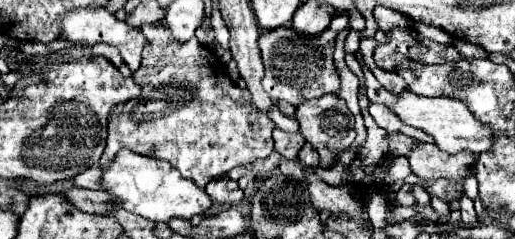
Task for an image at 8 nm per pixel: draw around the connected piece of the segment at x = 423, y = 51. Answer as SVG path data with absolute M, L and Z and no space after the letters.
M394 27L386 33L386 43L380 43L374 51L374 63L380 69L396 71L402 59L414 59L418 63L448 63L458 61L462 55L456 51L454 45L440 45L432 39L422 37L416 29L400 29Z

